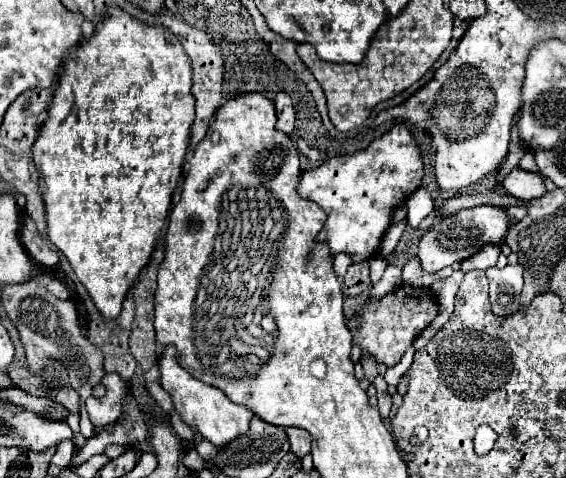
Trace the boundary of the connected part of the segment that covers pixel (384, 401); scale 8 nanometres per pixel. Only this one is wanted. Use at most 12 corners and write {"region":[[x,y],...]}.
{"region":[[383,376],[375,378],[381,420],[389,416],[391,394]]}

